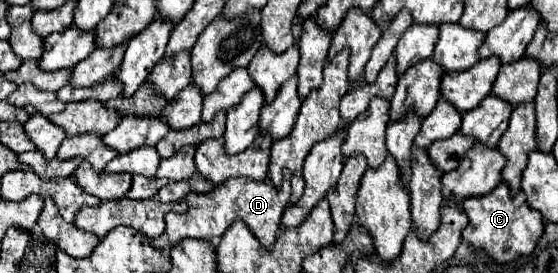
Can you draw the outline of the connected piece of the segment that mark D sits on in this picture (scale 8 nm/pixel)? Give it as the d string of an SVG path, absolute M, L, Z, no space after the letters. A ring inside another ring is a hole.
M284 173L282 187L278 187L278 189L266 181L260 183L260 181L252 181L246 177L228 179L226 183L212 189L212 193L206 193L206 195L190 193L190 197L186 197L186 201L188 201L186 213L182 213L182 215L166 213L166 235L170 237L172 245L178 245L178 241L182 241L182 237L196 237L202 241L210 241L212 245L218 245L224 231L236 219L242 219L252 229L254 237L262 243L262 247L272 249L276 235L278 235L280 217L288 205L288 199L290 199L290 173Z

